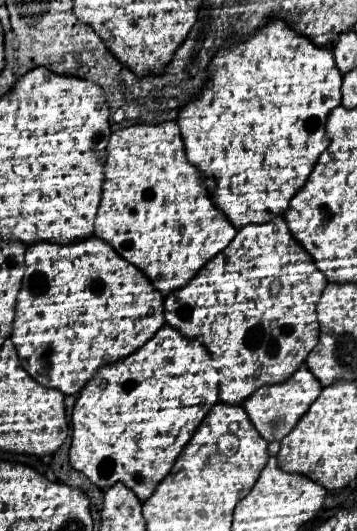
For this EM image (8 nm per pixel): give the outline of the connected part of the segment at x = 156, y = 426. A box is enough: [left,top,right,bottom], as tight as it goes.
[70,325,222,503]

